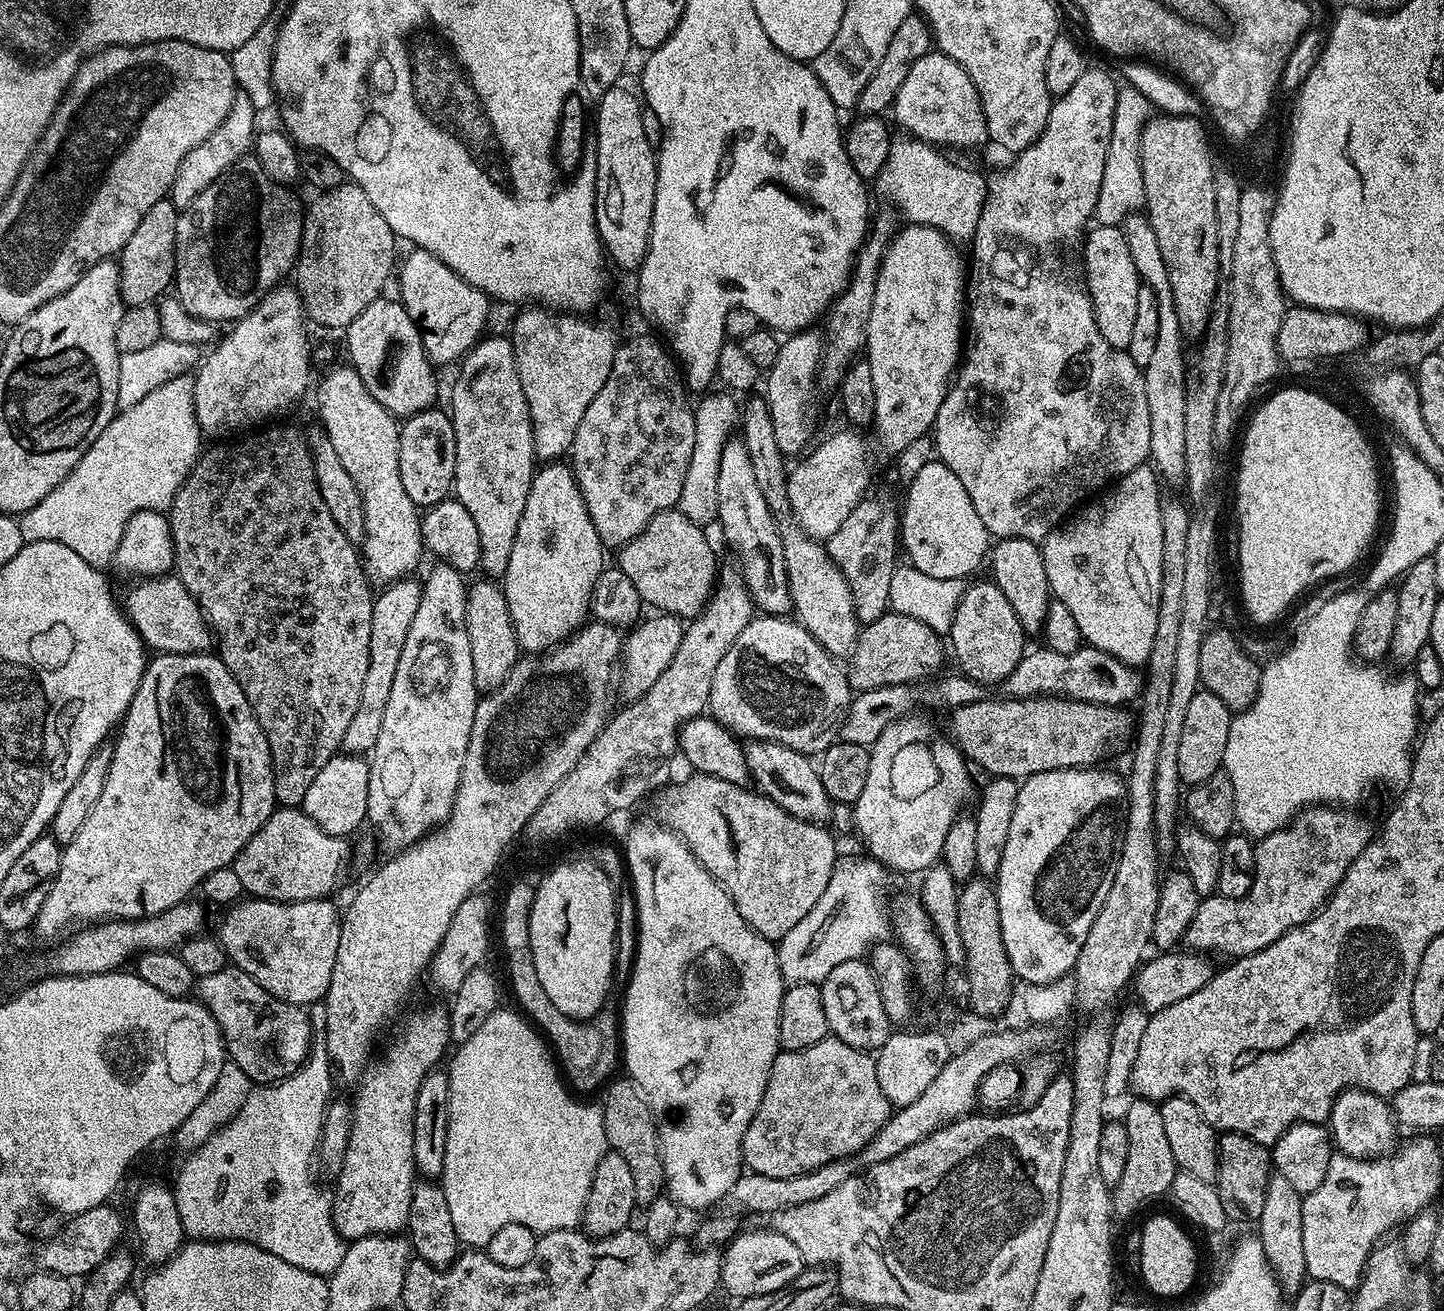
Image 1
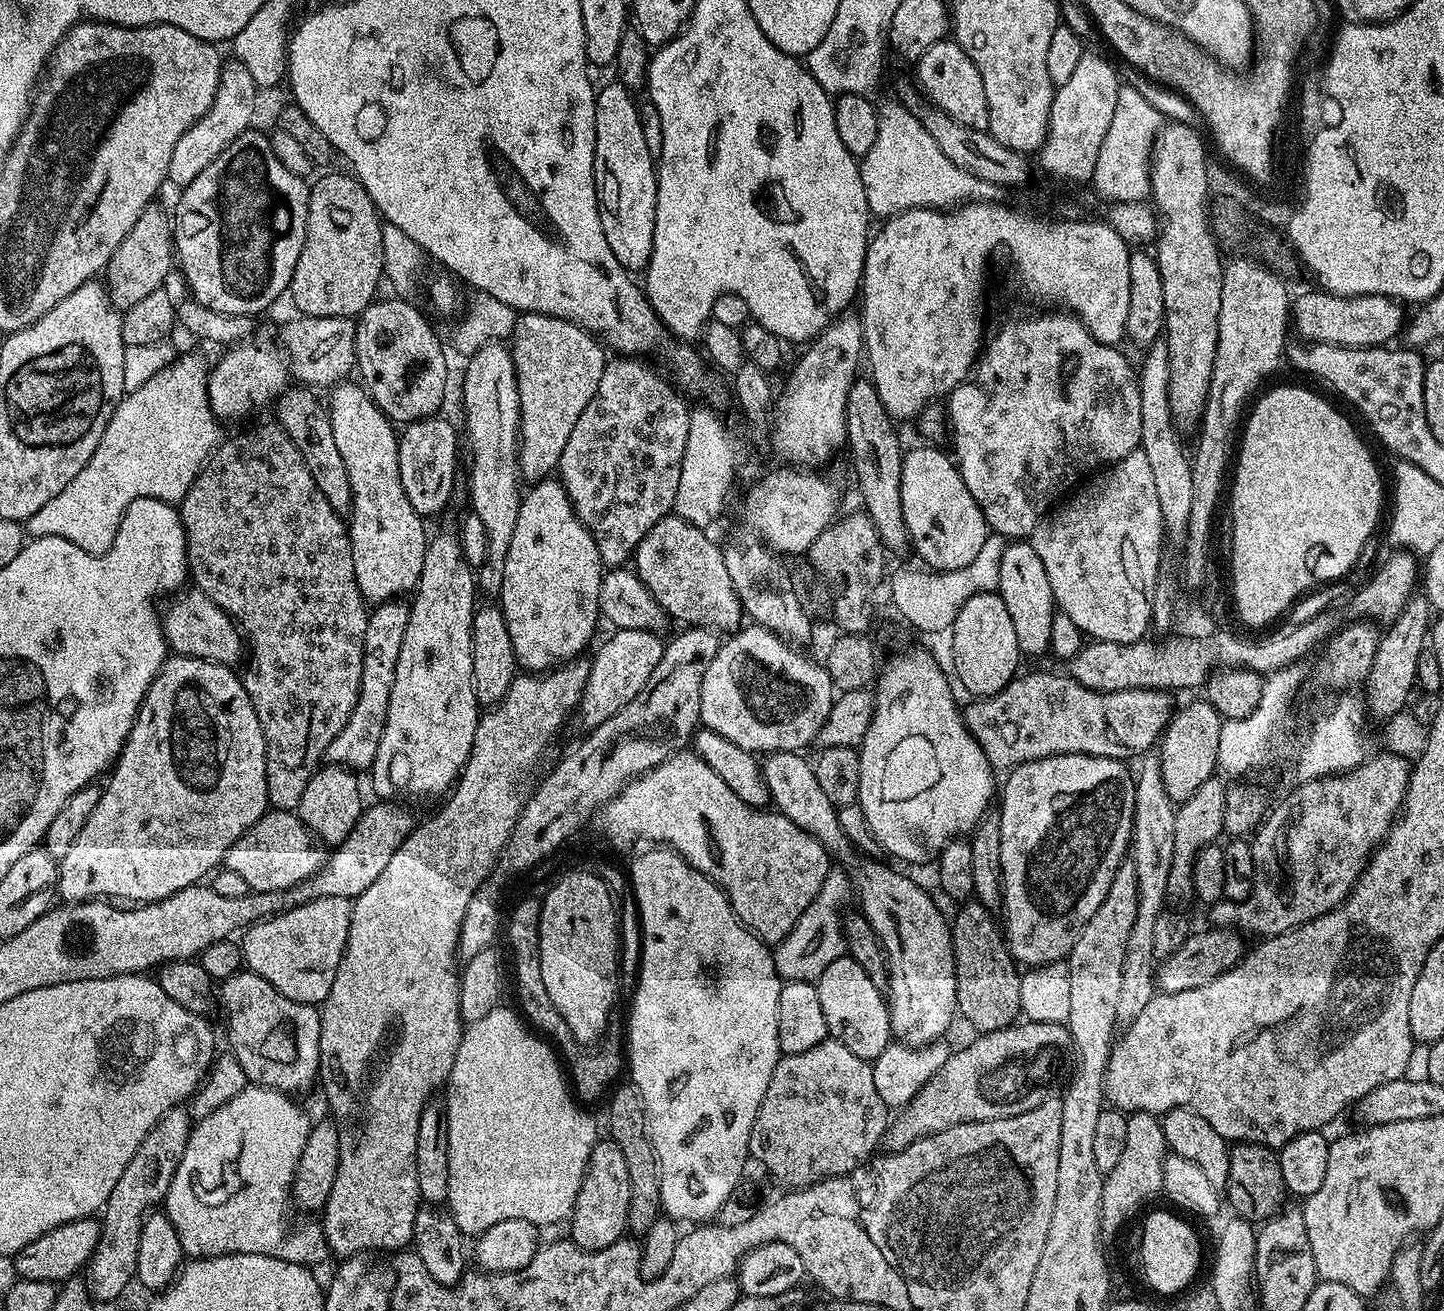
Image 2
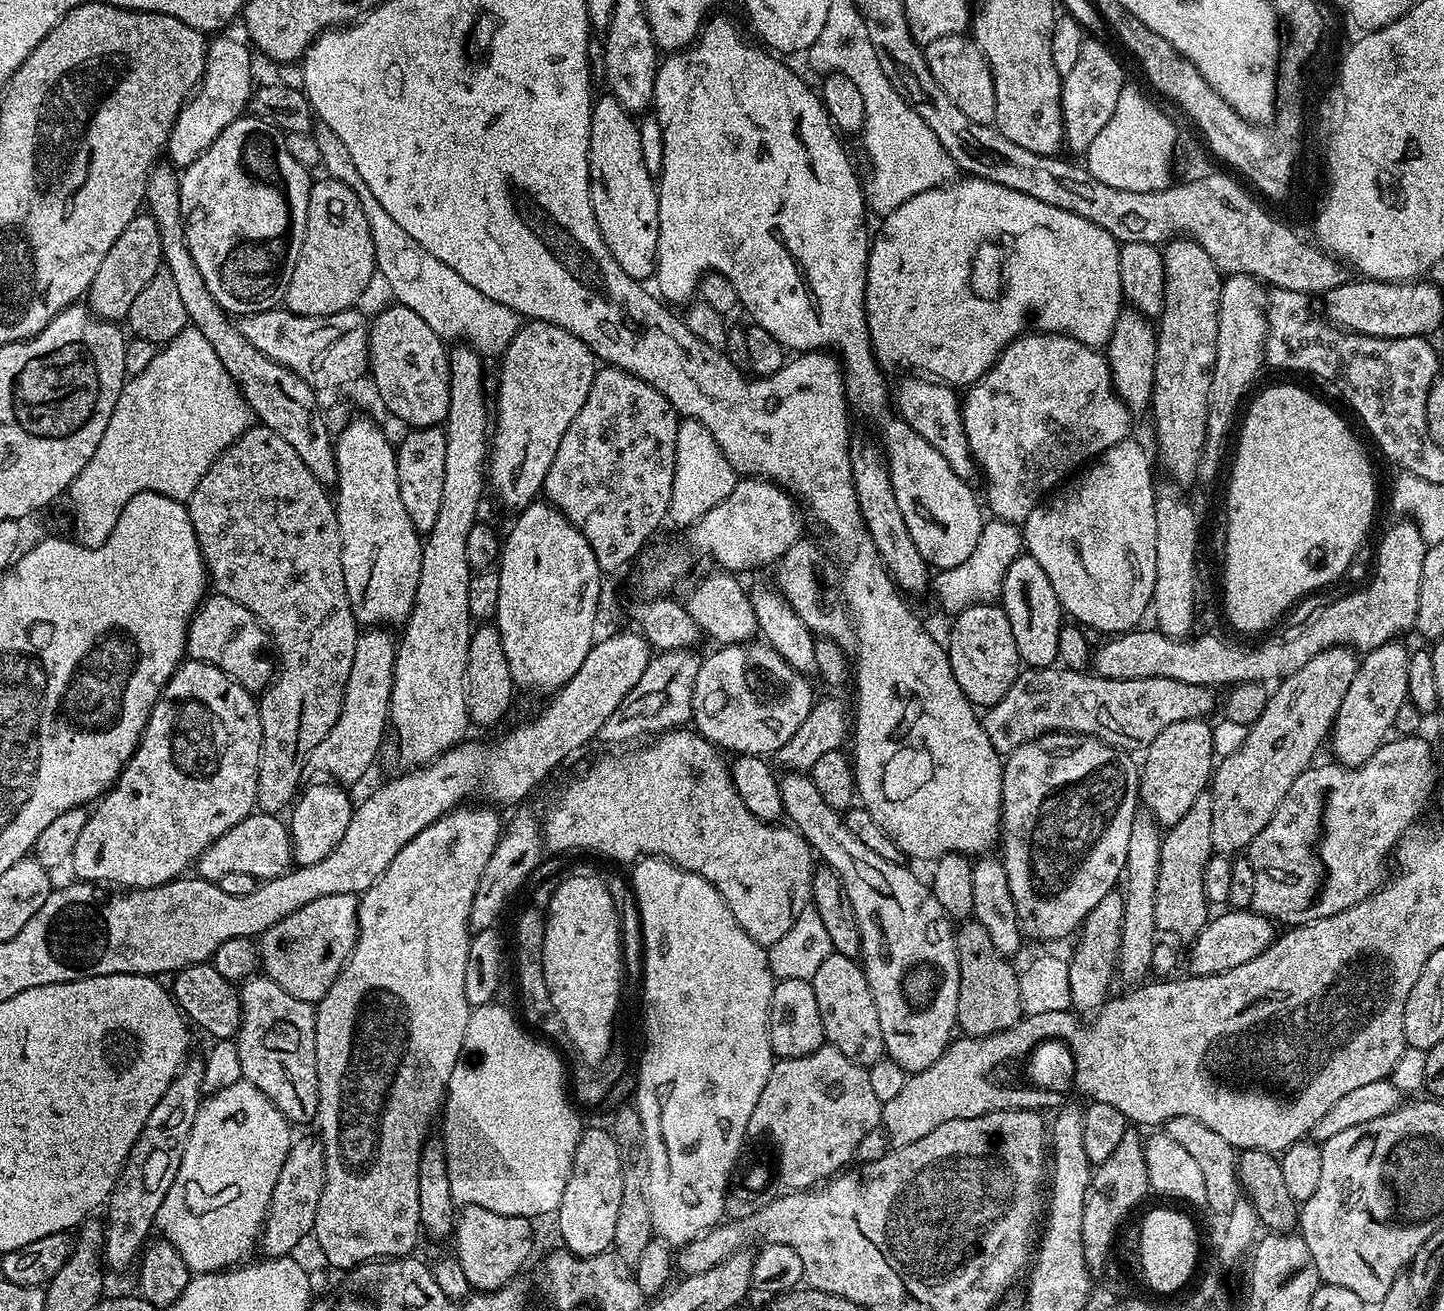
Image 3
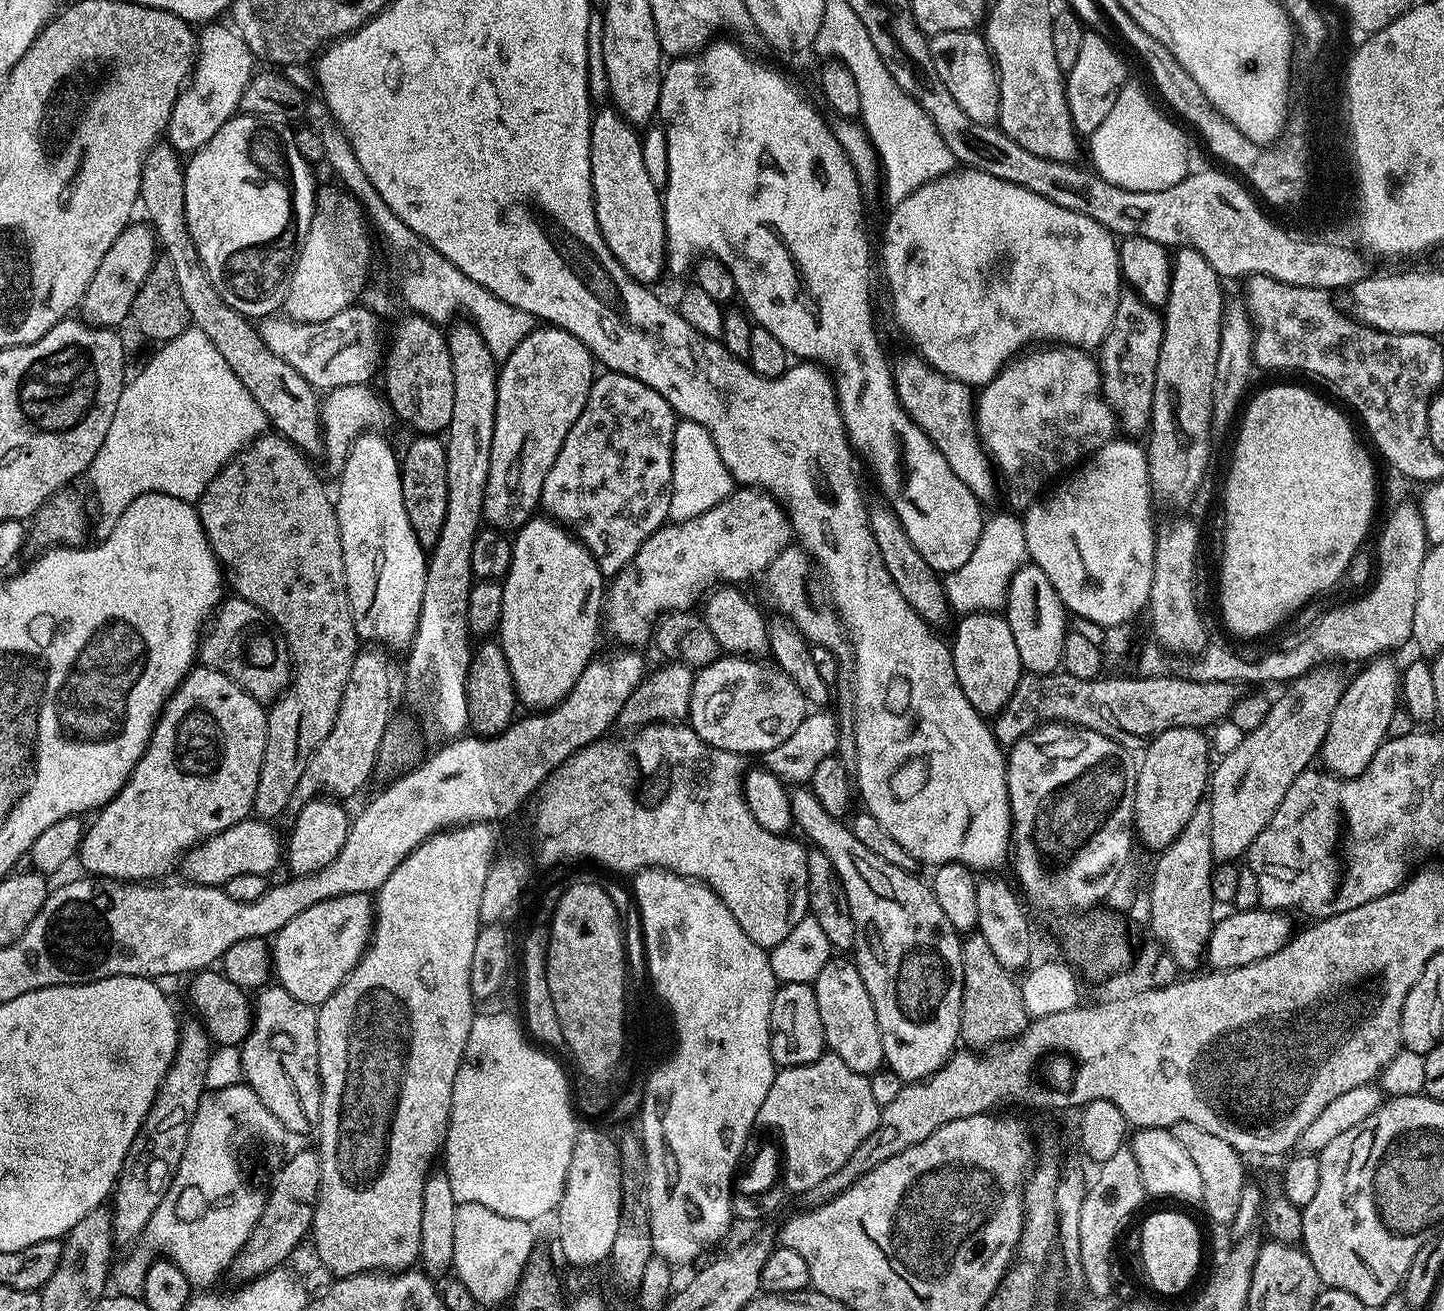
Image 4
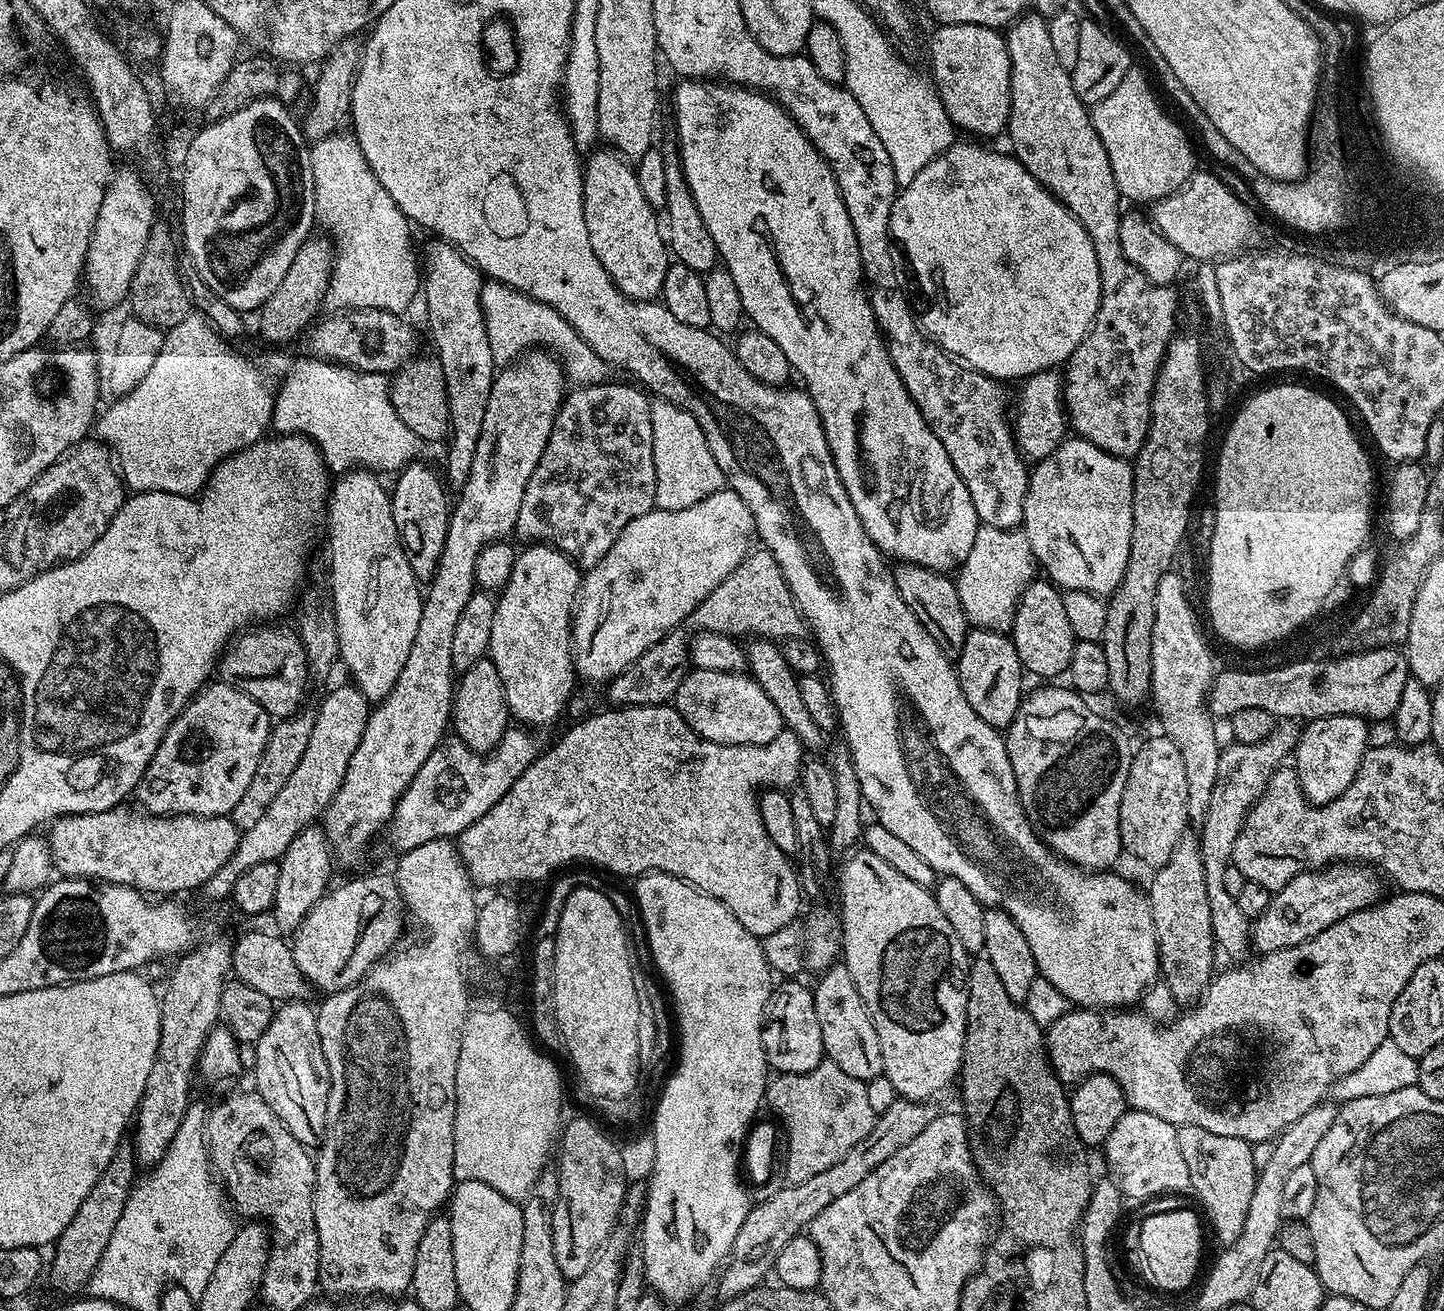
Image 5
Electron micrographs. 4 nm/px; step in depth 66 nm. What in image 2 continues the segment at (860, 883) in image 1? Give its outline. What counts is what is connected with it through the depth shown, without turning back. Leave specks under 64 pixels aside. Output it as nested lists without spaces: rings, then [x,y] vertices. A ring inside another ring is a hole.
[[[821,891],[819,896],[806,906],[796,925],[790,930],[785,940],[775,945],[776,973],[781,981],[810,980],[815,982],[837,958],[845,955],[844,926],[840,916],[840,896],[836,892]]]

